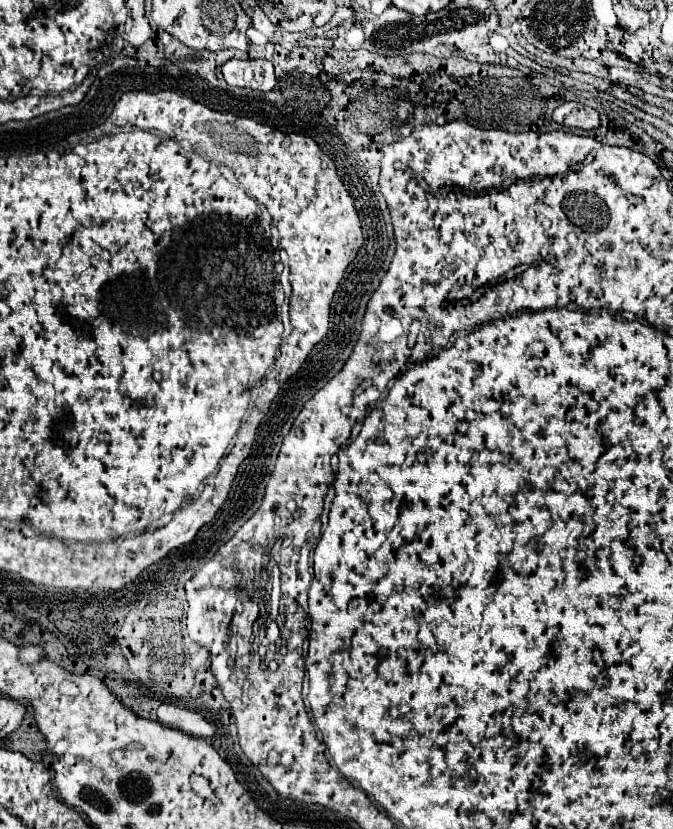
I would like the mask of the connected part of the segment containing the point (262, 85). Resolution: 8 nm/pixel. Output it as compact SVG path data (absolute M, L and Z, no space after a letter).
M229 59L223 65L223 77L229 85L249 87L253 91L271 91L275 87L273 65L265 59L253 59L253 61Z

